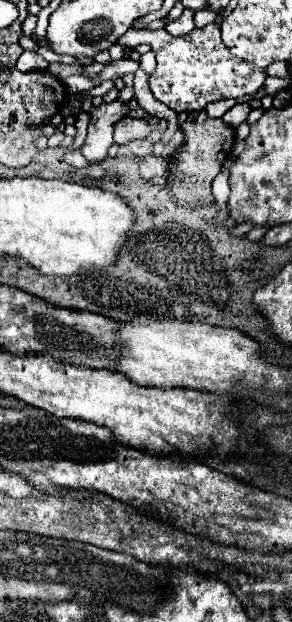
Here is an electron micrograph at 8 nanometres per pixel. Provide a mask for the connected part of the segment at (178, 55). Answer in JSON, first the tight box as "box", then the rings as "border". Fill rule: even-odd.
{"box":[117,24,267,112],"border":[[[215,24],[205,28],[195,28],[187,36],[173,38],[167,30],[128,30],[117,43],[121,46],[135,48],[139,44],[149,44],[157,56],[157,68],[149,76],[149,86],[153,96],[169,106],[175,112],[195,112],[203,110],[211,102],[219,102],[225,98],[239,98],[245,94],[255,94],[267,74],[245,60],[237,60],[225,48],[221,40],[221,30]]]}

